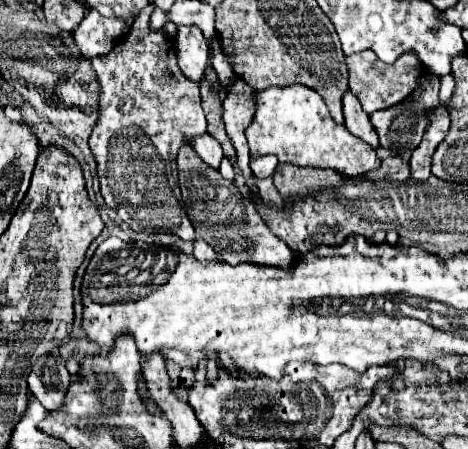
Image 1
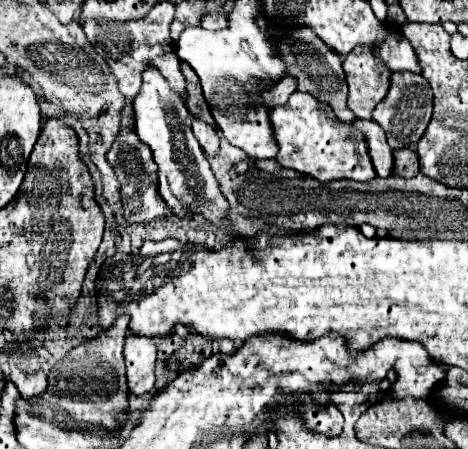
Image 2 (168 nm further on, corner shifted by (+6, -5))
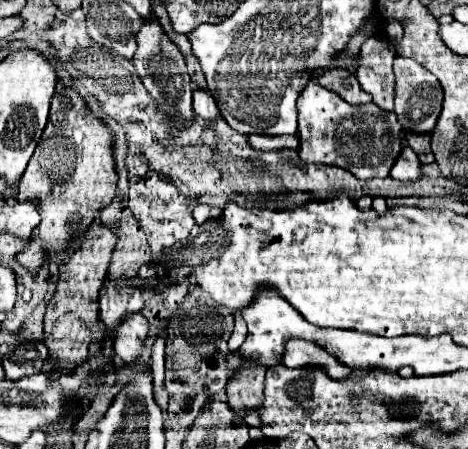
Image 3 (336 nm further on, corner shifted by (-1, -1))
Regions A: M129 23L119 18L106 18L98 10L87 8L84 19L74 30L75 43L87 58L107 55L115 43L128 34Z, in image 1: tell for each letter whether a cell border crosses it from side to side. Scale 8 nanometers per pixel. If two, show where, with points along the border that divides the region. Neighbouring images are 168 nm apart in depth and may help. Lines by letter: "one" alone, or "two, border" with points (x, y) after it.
A: one

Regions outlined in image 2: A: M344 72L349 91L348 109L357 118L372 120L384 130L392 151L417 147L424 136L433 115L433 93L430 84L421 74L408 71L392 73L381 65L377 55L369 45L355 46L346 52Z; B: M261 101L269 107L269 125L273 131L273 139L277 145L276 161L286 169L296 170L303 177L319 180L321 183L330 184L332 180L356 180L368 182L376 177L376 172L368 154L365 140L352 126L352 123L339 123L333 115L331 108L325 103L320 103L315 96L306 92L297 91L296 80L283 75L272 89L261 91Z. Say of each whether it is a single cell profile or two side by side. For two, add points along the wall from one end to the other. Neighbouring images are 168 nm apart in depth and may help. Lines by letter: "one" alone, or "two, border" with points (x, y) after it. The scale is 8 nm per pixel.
A: two, border (393, 73), (390, 77), (387, 94), (375, 106), (371, 118)
B: two, border (296, 91), (281, 105), (270, 108)

